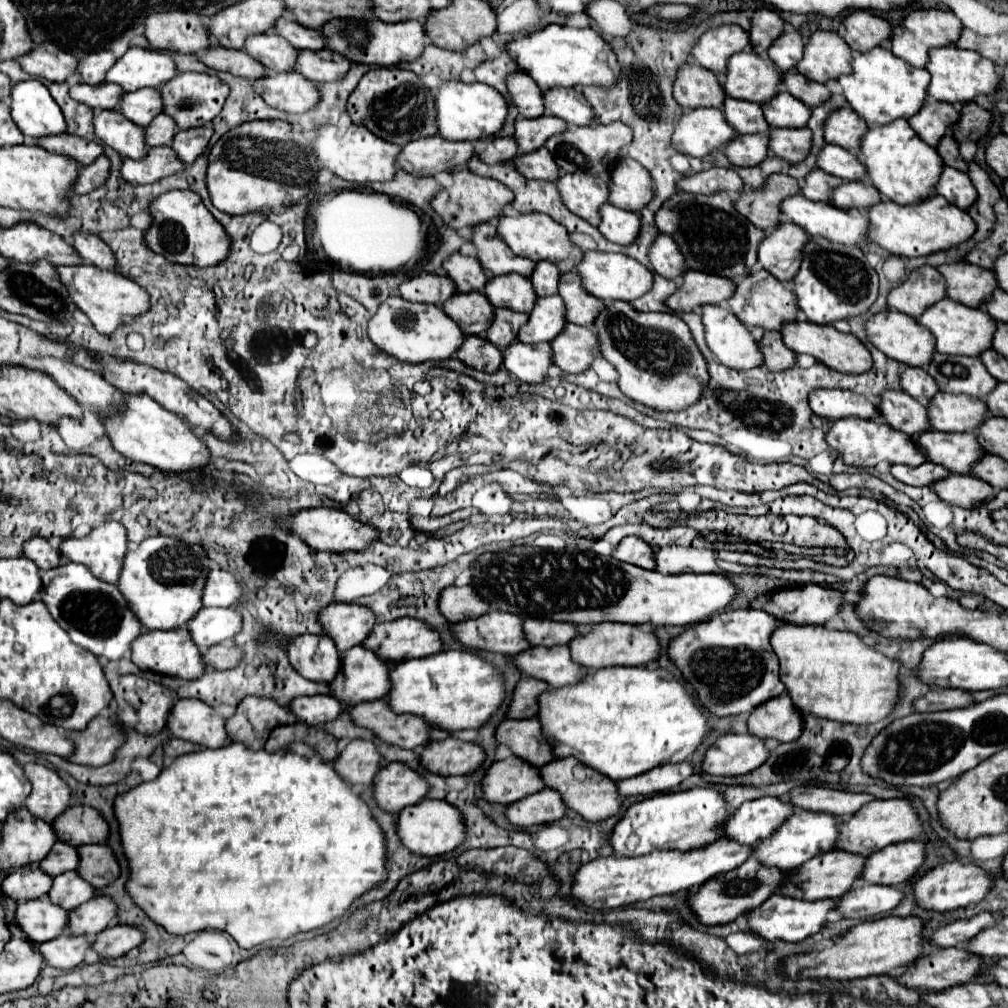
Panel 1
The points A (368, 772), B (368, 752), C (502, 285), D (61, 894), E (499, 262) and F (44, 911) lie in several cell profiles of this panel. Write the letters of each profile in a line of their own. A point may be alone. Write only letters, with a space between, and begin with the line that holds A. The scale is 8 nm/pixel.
A B
C
D
E
F

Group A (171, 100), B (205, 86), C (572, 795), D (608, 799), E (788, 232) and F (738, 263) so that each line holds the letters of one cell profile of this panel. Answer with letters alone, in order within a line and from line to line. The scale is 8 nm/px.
A B
C D
E
F

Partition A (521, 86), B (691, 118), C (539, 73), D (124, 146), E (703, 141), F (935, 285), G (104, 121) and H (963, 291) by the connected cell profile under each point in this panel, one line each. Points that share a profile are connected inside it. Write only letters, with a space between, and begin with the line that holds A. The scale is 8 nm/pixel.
A
B E
C
D G
F
H

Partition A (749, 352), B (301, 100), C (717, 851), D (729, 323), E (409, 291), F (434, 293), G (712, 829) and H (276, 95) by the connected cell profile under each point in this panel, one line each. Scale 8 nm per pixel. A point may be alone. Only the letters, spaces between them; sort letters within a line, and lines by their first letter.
A D
B H
C
E F
G

